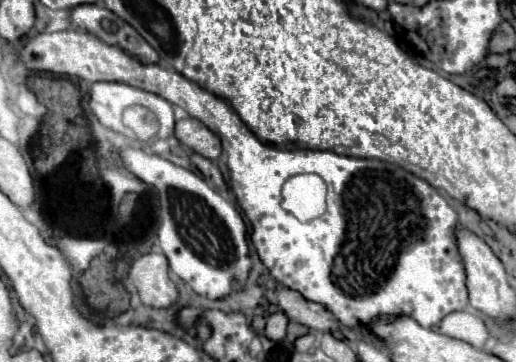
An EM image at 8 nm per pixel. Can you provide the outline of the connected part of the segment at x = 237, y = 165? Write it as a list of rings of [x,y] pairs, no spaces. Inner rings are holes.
[[[62,30],[62,32],[40,32],[18,50],[18,60],[24,62],[28,70],[54,72],[76,76],[86,82],[126,82],[130,86],[154,92],[166,98],[170,104],[182,106],[192,118],[198,118],[206,128],[210,128],[222,142],[228,156],[230,186],[238,198],[252,226],[252,242],[258,250],[262,264],[268,268],[270,276],[286,288],[298,290],[306,300],[324,304],[334,318],[346,328],[356,328],[358,324],[368,324],[376,316],[398,316],[408,314],[420,326],[434,328],[440,320],[456,310],[468,308],[466,272],[458,258],[458,248],[454,240],[454,230],[458,226],[458,214],[452,204],[426,180],[406,172],[400,166],[366,160],[356,156],[344,156],[330,150],[280,150],[272,144],[260,142],[250,128],[240,120],[240,116],[230,108],[230,104],[212,92],[200,88],[196,82],[186,80],[182,74],[156,66],[142,64],[134,56],[128,56],[120,48],[112,48],[102,40],[96,40],[90,32],[82,30]],[[314,172],[324,178],[326,184],[326,214],[300,222],[286,212],[282,204],[282,184],[296,174]]]

